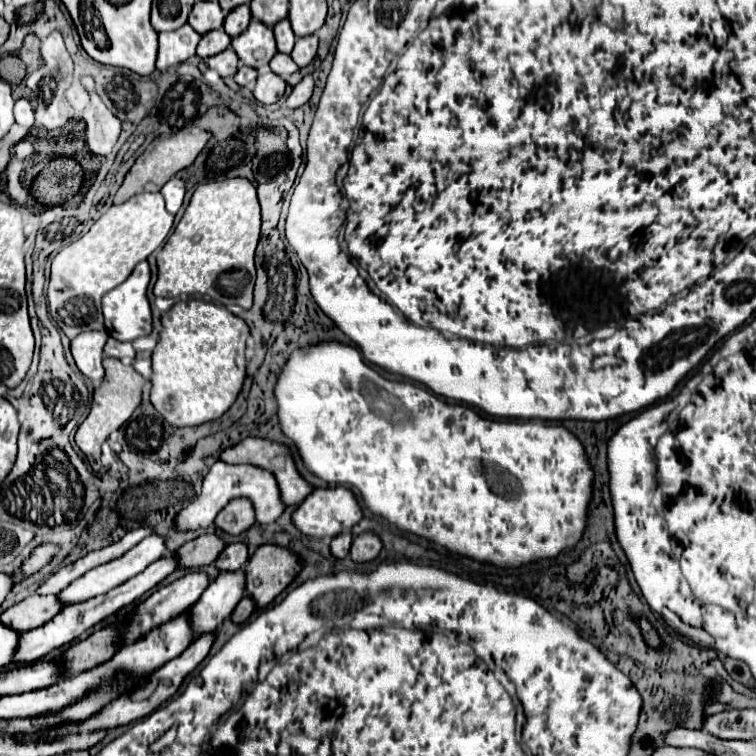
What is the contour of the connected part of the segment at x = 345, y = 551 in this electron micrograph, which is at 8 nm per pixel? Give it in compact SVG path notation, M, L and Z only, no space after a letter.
M341 533L341 535L337 535L337 537L331 541L331 553L333 553L333 557L345 559L345 557L349 555L351 541L353 541L351 533Z

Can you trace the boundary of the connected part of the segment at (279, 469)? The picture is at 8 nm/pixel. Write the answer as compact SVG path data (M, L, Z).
M249 437L221 453L221 459L229 465L255 465L259 469L267 469L273 473L279 483L279 491L283 497L283 505L299 505L309 493L311 487L299 477L295 463L289 455L289 449L281 443L273 443L267 439Z

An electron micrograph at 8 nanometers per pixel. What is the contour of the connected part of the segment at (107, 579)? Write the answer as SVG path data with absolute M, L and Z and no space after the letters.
M149 535L149 537L145 537L141 543L137 543L133 549L129 549L129 553L125 553L123 557L113 559L113 561L109 561L109 563L105 563L105 565L99 565L99 567L87 571L83 577L79 577L79 579L73 581L67 589L63 589L63 593L59 593L59 599L69 605L69 603L79 603L79 601L87 601L87 599L91 599L91 597L103 595L103 593L107 593L109 589L115 589L115 587L119 587L121 583L125 583L127 579L135 577L137 573L141 573L143 569L147 569L153 561L157 561L157 559L163 557L163 555L165 555L163 537Z

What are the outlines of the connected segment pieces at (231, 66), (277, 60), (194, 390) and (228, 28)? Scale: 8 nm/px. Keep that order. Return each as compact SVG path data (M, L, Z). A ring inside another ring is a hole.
M225 49L223 53L207 59L207 65L211 69L215 69L223 79L237 73L237 63L239 63L239 59L237 59L237 55L235 55L233 49Z
M277 53L277 55L271 59L269 67L271 67L279 77L291 75L291 73L295 73L295 71L299 69L299 67L293 63L293 59L291 59L289 55L285 55L285 53Z
M183 299L161 315L161 325L163 329L153 349L151 405L175 427L219 419L237 399L245 379L247 323L209 301Z
M239 5L239 7L235 7L235 9L225 17L223 29L225 29L225 33L227 33L229 37L237 37L239 33L243 33L243 31L247 29L249 21L251 21L249 5Z

